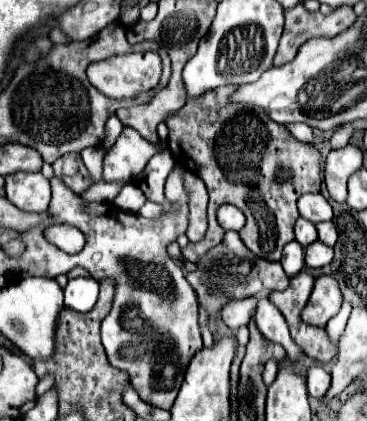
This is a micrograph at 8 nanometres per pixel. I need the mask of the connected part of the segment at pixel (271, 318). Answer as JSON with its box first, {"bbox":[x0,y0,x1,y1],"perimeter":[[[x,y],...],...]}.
{"bbox":[254,296,304,362],"perimeter":[[[268,296],[258,300],[258,308],[256,308],[254,318],[256,318],[258,330],[262,332],[262,336],[266,340],[282,344],[292,362],[298,362],[304,356],[304,352],[292,342],[290,332],[288,332],[288,324],[286,324],[282,312],[268,300]]]}

